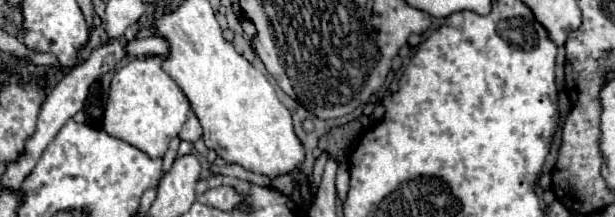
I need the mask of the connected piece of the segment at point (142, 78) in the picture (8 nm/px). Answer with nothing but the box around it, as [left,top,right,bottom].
[103,56,191,160]

